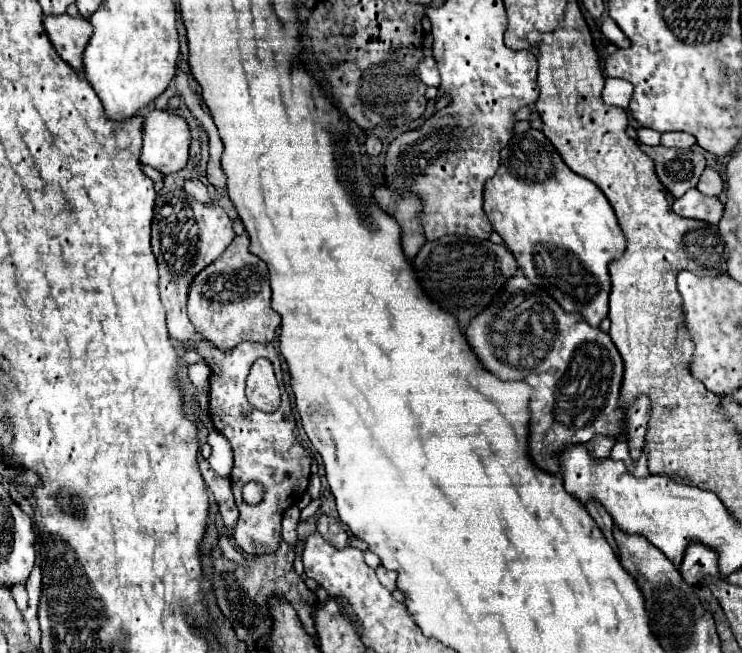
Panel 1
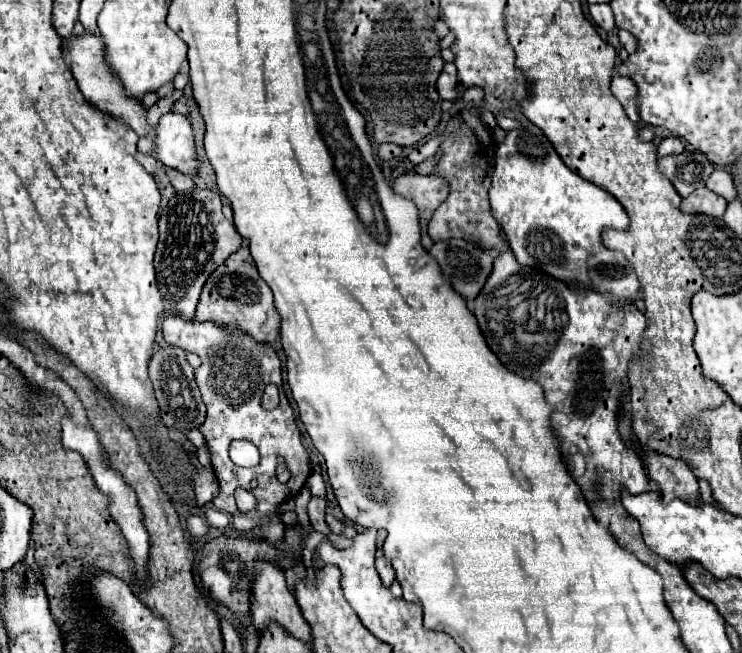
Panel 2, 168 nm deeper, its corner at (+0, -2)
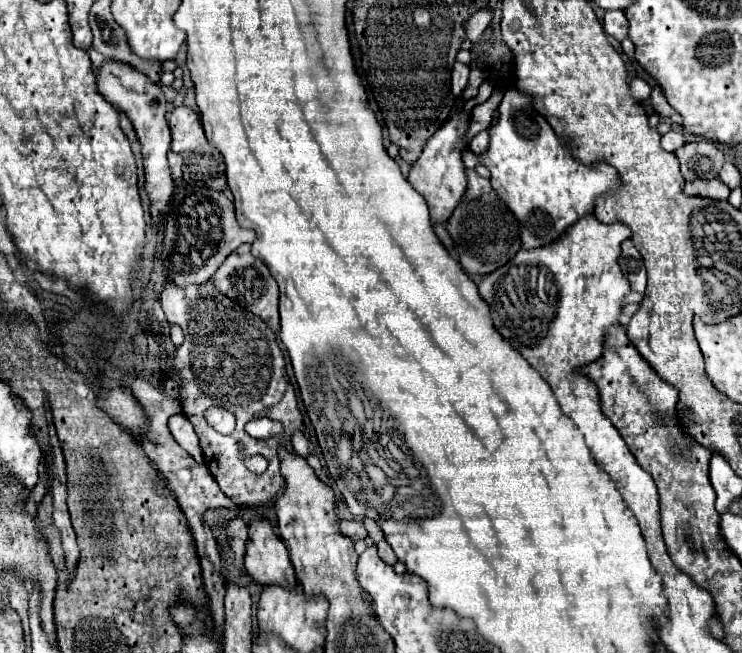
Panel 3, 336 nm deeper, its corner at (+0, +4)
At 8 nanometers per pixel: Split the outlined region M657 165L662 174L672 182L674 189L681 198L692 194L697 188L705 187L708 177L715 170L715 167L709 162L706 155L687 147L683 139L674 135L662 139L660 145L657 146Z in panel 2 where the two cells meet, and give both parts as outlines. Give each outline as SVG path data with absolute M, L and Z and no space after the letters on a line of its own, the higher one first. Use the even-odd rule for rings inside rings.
M670 135L667 138L662 139L660 145L657 146L657 155L668 156L671 154L680 154L686 149L686 143L681 138L677 138L674 135Z
M690 147L680 154L657 155L657 165L681 198L705 187L708 177L715 170L706 155Z

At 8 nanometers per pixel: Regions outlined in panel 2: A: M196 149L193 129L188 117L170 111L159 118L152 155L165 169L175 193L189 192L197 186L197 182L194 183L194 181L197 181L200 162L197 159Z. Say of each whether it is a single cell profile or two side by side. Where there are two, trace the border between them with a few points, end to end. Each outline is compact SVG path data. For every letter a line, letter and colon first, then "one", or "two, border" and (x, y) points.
A: two, border (164, 168), (175, 168), (195, 178)

